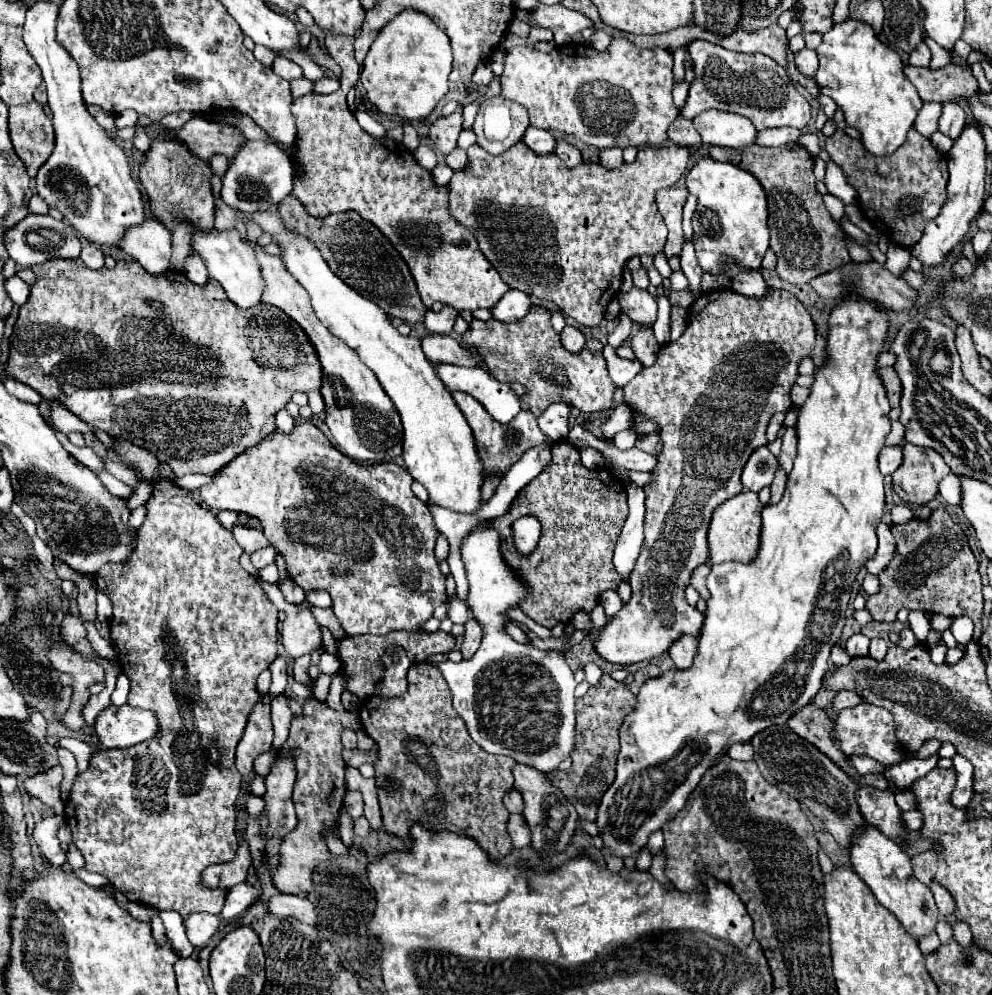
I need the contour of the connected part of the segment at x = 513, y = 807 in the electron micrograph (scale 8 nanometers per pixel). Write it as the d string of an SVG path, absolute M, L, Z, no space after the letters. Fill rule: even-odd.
M510 790L508 794L506 794L506 798L504 798L504 806L506 806L506 810L508 812L522 812L522 796L520 796L520 792L516 792L516 790Z

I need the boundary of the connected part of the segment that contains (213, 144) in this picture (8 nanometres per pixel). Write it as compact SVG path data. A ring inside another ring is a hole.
M192 116L180 130L170 130L168 136L182 142L190 150L190 154L202 160L218 152L234 156L238 146L244 142L244 136L242 132L238 132L238 128L222 126L202 116Z

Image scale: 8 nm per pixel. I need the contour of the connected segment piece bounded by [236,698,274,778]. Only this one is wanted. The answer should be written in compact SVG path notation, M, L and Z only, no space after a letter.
M262 698L254 706L248 718L244 736L240 738L236 746L236 768L240 770L244 778L252 772L254 758L272 748L272 736L274 736L274 730L272 730L272 720L270 720L270 702Z

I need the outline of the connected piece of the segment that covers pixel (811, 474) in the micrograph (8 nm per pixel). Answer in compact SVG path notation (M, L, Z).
M856 296L844 300L840 306L836 306L830 314L830 336L828 336L828 362L814 374L816 382L812 384L812 392L804 406L800 408L800 416L796 422L796 432L798 432L798 456L794 460L794 468L788 474L786 490L784 496L778 504L766 506L762 510L762 528L760 528L760 546L758 554L752 562L742 564L742 562L722 562L714 564L710 574L708 574L708 590L710 598L706 602L706 618L700 628L700 638L698 638L698 652L694 656L694 662L686 670L668 670L660 674L658 678L646 680L642 688L638 690L636 696L636 706L630 716L626 716L624 724L620 726L620 752L618 752L618 766L616 766L616 778L610 784L610 790L600 800L598 806L598 818L596 826L600 830L600 836L604 840L604 846L612 852L612 856L618 858L630 858L636 856L648 842L650 834L660 830L668 820L672 820L686 804L690 792L698 786L702 780L704 772L714 766L722 754L728 752L728 748L736 742L750 742L756 732L762 732L770 726L786 724L788 718L804 708L806 704L812 702L816 692L822 688L824 676L830 668L830 650L832 646L840 640L846 612L848 612L848 602L850 602L850 592L852 592L852 582L856 580L860 568L866 564L876 554L878 538L876 538L876 526L880 524L884 516L884 478L878 470L878 454L884 448L884 438L890 432L890 420L886 418L890 412L890 404L886 398L886 388L882 388L882 382L876 372L876 356L884 348L888 340L888 320L886 312L880 310L874 302L864 302L858 300Z

